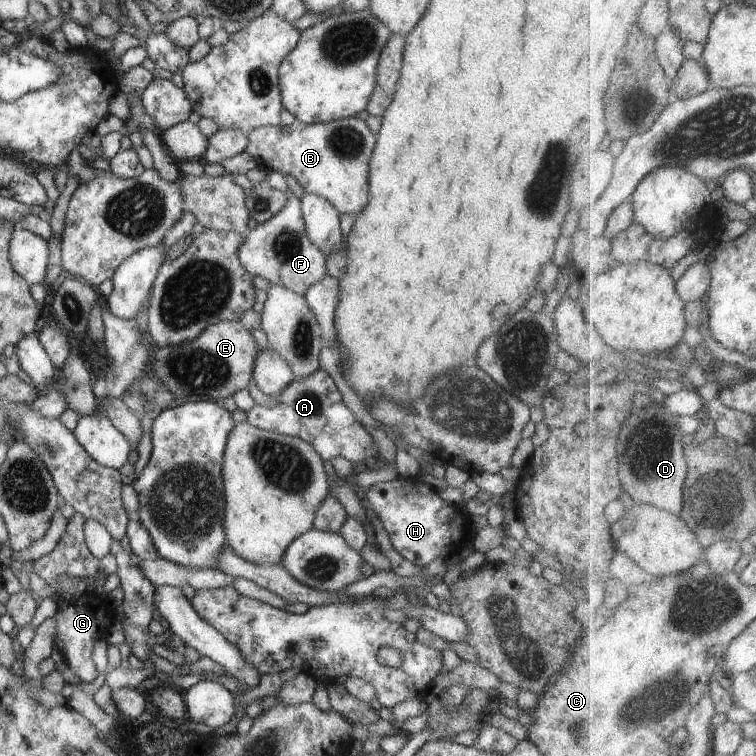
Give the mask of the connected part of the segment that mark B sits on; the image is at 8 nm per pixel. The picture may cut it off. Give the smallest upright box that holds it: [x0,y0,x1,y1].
[245,108,376,218]

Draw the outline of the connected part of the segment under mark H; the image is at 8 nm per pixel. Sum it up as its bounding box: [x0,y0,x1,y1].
[360,476,475,567]

